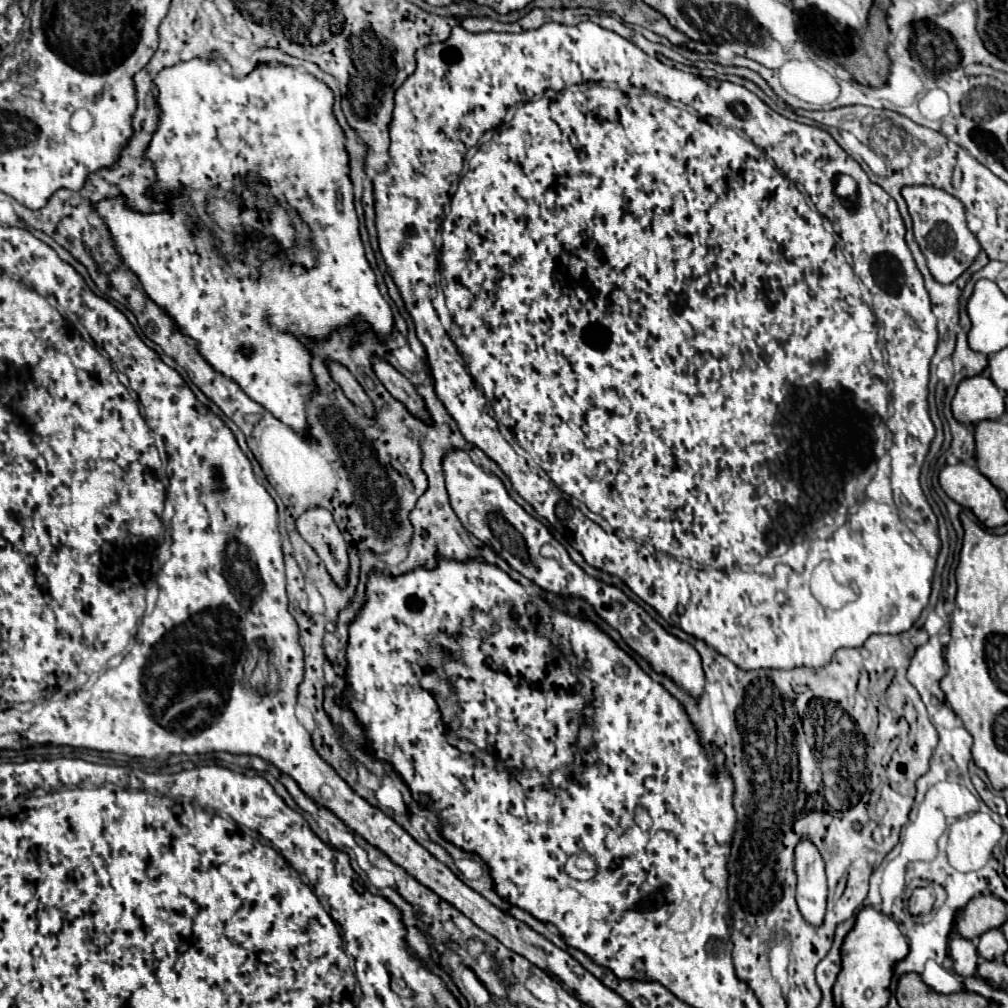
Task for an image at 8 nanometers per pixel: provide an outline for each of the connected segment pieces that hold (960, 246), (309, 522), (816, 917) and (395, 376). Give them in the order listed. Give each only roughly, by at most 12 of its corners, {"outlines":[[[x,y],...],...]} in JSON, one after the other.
{"outlines":[[[903,187],[933,279],[953,283],[981,249],[961,201]],[[321,507],[297,519],[297,531],[347,585],[347,545]],[[803,837],[795,845],[797,905],[811,925],[825,915],[823,857]],[[373,355],[373,371],[409,413],[429,421],[423,399],[391,363]]]}

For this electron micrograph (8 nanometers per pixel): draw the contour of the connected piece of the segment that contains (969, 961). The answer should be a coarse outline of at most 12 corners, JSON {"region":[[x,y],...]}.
{"region":[[965,937],[949,941],[953,969],[961,977],[977,971],[979,955]]}

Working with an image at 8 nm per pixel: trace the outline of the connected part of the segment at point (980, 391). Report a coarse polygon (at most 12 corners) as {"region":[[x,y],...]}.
{"region":[[987,375],[963,379],[951,401],[963,425],[999,419],[1003,395]]}

